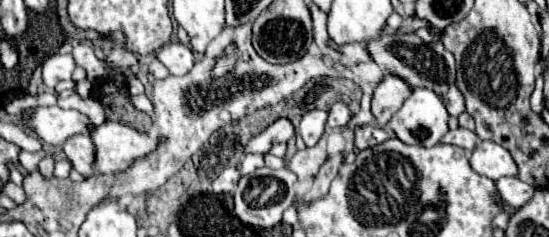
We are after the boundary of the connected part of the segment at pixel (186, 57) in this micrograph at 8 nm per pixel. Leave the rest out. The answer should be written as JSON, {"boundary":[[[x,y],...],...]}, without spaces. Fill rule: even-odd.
{"boundary":[[[167,43],[167,45],[163,45],[157,51],[157,59],[169,69],[171,75],[183,75],[195,63],[193,51],[189,47],[185,47],[185,45],[181,45],[181,43]]]}

